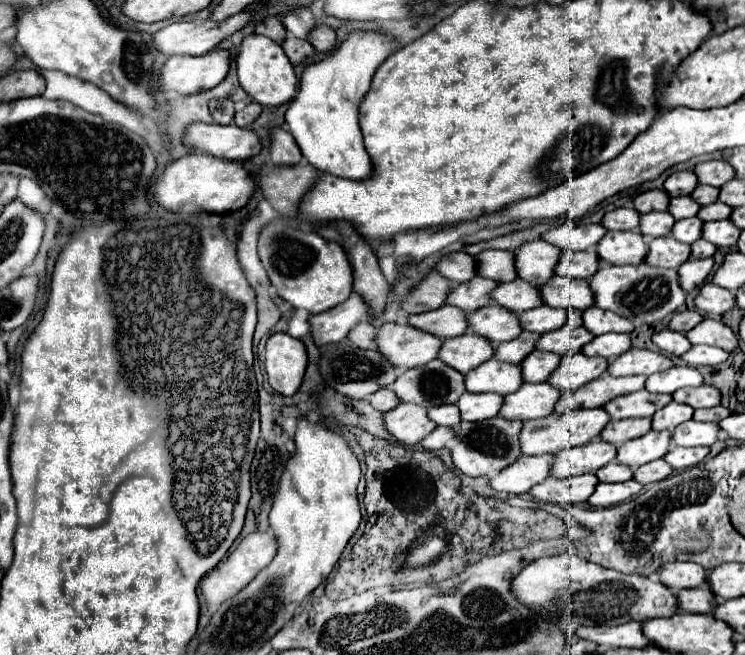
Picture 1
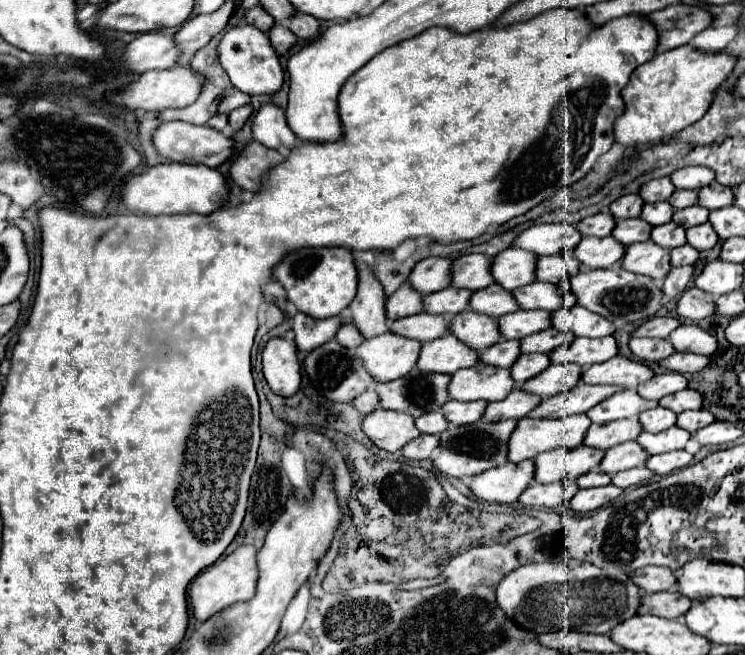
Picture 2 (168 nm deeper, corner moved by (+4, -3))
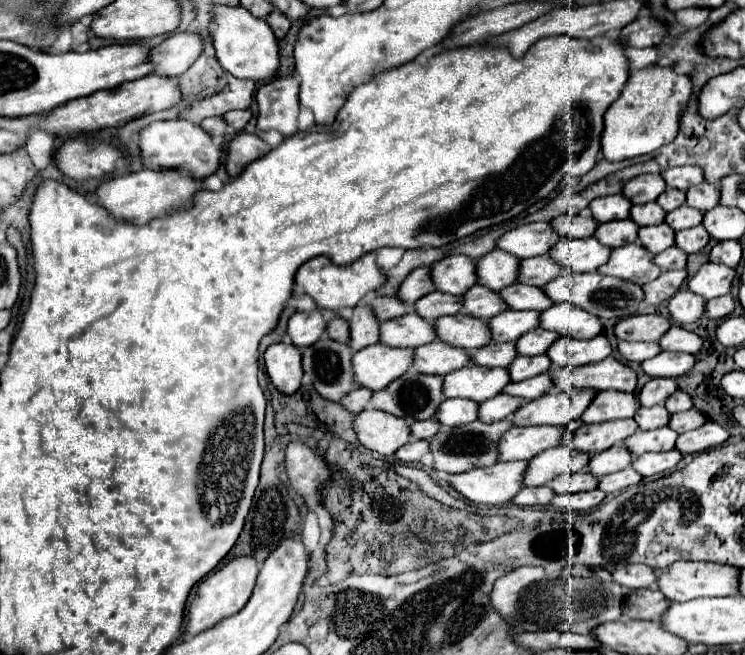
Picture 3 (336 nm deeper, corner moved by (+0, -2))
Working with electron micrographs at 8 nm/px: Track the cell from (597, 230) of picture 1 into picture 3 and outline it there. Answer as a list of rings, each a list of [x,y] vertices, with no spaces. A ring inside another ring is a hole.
[[[533,222],[505,232],[497,240],[497,248],[515,254],[517,258],[531,258],[547,254],[559,242],[559,234],[549,222]]]

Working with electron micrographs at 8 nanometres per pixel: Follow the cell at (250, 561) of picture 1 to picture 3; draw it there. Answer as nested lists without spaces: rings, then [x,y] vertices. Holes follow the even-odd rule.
[[[239,556],[233,558],[231,562],[227,562],[225,566],[213,570],[211,574],[207,574],[199,586],[197,586],[197,594],[189,606],[189,622],[187,622],[187,634],[195,636],[211,626],[215,626],[219,620],[239,612],[247,600],[251,598],[253,586],[255,586],[255,578],[259,572],[259,564],[253,556]]]

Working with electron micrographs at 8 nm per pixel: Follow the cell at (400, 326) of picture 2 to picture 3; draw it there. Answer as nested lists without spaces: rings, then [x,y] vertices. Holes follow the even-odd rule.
[[[417,312],[381,322],[381,342],[395,348],[417,348],[437,338],[435,326],[423,320]]]

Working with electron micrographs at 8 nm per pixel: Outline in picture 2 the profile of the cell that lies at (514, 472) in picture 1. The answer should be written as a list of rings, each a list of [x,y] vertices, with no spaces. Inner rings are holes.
[[[531,459],[521,463],[505,463],[497,469],[487,469],[467,481],[469,489],[487,503],[513,503],[533,481],[535,463]]]

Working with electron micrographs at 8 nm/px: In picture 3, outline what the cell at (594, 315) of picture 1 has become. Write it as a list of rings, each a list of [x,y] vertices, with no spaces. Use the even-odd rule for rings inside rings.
[[[567,302],[553,304],[549,310],[541,312],[541,328],[555,330],[561,336],[591,340],[603,332],[603,324],[597,316],[583,312],[583,308],[575,308]]]

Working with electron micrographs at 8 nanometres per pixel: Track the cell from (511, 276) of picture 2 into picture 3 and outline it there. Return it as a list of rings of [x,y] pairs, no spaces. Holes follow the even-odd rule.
[[[499,248],[485,254],[477,262],[479,284],[485,284],[495,292],[501,292],[501,288],[515,284],[517,274],[519,274],[519,258],[511,256],[509,252],[501,252]]]

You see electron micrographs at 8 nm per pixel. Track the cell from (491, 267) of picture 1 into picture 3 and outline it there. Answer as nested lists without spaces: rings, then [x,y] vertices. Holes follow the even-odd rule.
[[[447,256],[431,266],[431,276],[437,290],[463,296],[467,288],[477,284],[475,260],[469,256]]]

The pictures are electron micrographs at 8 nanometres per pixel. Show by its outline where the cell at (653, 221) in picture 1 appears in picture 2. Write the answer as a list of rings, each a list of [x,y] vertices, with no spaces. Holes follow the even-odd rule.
[[[619,219],[615,223],[615,229],[611,231],[611,237],[615,237],[621,245],[631,245],[637,241],[647,241],[651,235],[651,225],[643,223],[643,219]]]

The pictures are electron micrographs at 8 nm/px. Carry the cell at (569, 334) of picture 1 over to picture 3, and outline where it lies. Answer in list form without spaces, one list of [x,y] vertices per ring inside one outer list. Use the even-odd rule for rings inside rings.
[[[535,328],[527,334],[523,334],[517,340],[517,352],[523,356],[537,356],[537,354],[545,354],[547,348],[559,338],[557,332],[547,332],[543,328]]]

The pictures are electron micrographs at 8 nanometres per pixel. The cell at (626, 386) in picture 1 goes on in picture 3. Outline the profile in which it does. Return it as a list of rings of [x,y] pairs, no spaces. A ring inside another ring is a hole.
[[[573,388],[567,392],[553,390],[537,400],[523,404],[511,416],[511,420],[517,426],[535,426],[535,424],[567,426],[569,422],[583,416],[595,394],[597,392],[591,388]]]

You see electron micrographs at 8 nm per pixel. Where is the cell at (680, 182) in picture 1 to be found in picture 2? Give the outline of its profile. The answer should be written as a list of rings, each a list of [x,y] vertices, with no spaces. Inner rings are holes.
[[[659,177],[659,179],[653,179],[653,181],[645,183],[639,189],[639,195],[645,203],[657,203],[657,201],[667,201],[673,191],[675,191],[675,185],[671,183],[671,179],[669,177]]]

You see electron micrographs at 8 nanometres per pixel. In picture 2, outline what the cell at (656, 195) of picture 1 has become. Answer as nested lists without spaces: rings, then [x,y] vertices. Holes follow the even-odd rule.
[[[623,195],[617,201],[609,205],[609,213],[615,219],[627,219],[627,217],[639,217],[639,209],[643,207],[643,199],[639,195]]]

